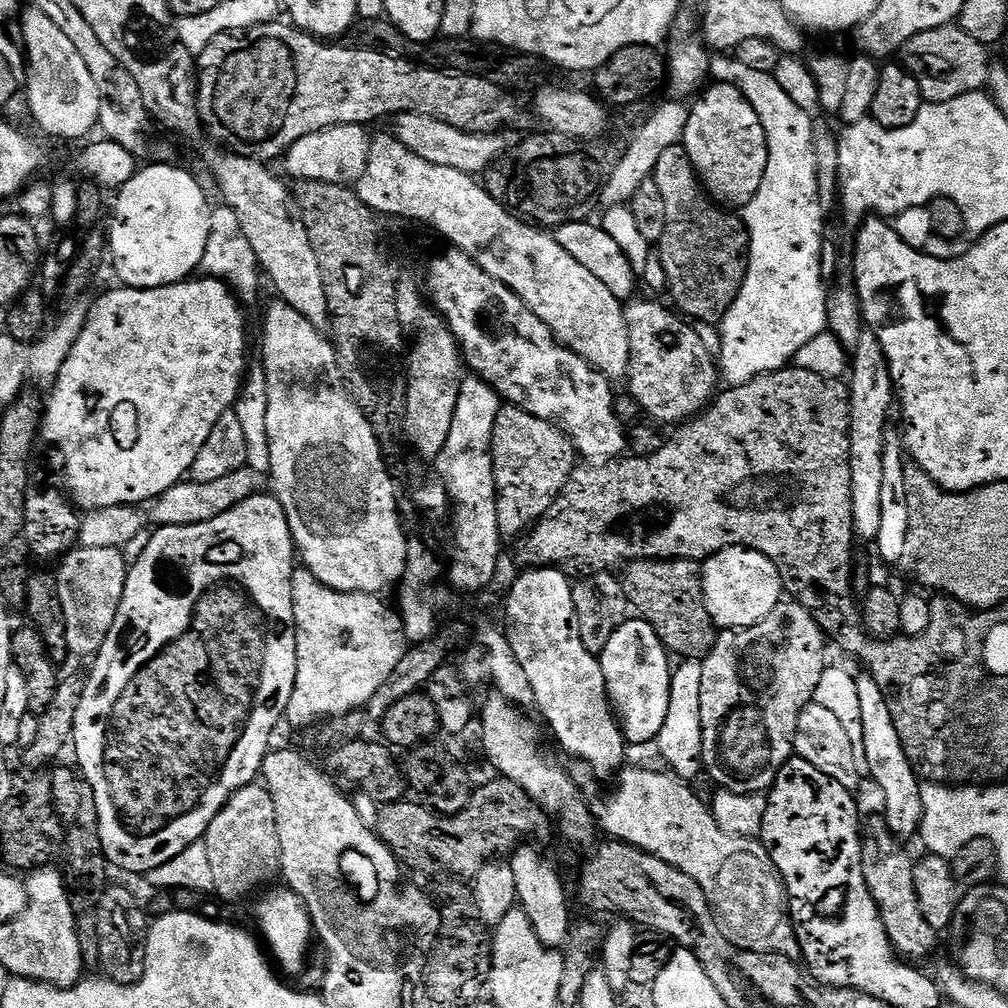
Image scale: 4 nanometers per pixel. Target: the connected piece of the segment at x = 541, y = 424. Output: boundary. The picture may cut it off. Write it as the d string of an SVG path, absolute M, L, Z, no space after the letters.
M504 406L501 407L498 418L494 422L494 434L492 435L492 473L494 474L494 482L496 483L496 509L498 510L498 530L500 531L501 537L505 541L512 540L516 542L521 539L531 529L533 524L541 519L546 514L546 510L550 510L550 506L558 498L558 494L566 486L566 482L570 478L572 469L577 467L578 464L578 453L572 446L572 440L564 433L564 429L559 424L538 418L534 414L529 412L523 412L521 408L515 406Z

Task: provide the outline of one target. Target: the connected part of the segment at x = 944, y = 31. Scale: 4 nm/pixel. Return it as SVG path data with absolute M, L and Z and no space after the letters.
M955 23L914 34L899 50L899 63L918 82L921 94L930 104L950 102L962 94L981 91L990 80L989 49L979 44L970 34L963 32Z

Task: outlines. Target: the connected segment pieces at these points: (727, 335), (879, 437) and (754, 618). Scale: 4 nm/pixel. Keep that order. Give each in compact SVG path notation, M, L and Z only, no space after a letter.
M713 55L710 60L710 76L713 81L733 84L750 102L750 106L754 106L768 143L768 161L766 174L762 174L762 186L758 186L758 194L754 194L754 198L750 198L750 202L742 209L744 227L748 229L748 269L739 294L718 324L721 336L718 368L723 379L725 376L729 380L727 383L735 386L787 367L795 359L798 350L810 342L810 338L818 338L818 334L827 329L828 292L824 288L826 277L820 269L822 246L826 239L826 214L818 194L813 117L794 104L772 74L749 70L731 55Z
M870 330L861 331L852 350L848 378L850 422L850 478L853 531L860 539L875 541L880 529L880 493L882 487L882 458L888 410L894 404L894 385L889 373L888 359L878 338Z
M727 548L702 564L702 590L706 610L720 630L749 628L782 603L786 582L770 558L752 548Z

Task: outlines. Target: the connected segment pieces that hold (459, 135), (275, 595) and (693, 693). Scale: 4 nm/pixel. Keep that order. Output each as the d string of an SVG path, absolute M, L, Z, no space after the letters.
M407 111L395 117L394 135L406 147L418 154L418 158L426 158L426 162L434 162L434 166L450 166L454 170L462 170L469 174L480 174L492 167L510 147L510 141L495 132L463 132L441 120L429 116L417 116Z
M261 494L246 498L210 522L157 527L155 531L148 545L141 550L140 557L131 561L114 626L110 626L106 642L102 642L100 651L91 661L92 673L84 680L82 702L78 702L78 714L74 718L72 731L72 744L76 748L75 763L96 799L94 816L100 819L98 835L104 847L104 859L113 869L121 868L124 872L141 874L153 872L158 866L170 862L170 858L178 858L178 854L182 854L182 850L191 844L203 841L204 832L222 806L226 806L228 799L261 775L264 760L270 751L268 743L272 740L272 731L279 726L280 720L282 724L285 719L298 674L292 597L292 573L298 568L298 549L292 540L284 507L277 502L275 495Z
M701 660L681 661L673 671L670 690L670 705L666 722L656 739L656 747L668 762L667 767L681 779L692 780L701 771L702 759L702 724L701 724Z

